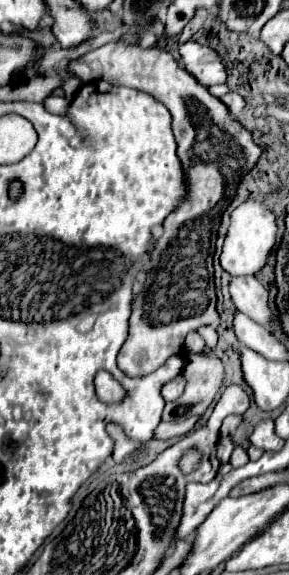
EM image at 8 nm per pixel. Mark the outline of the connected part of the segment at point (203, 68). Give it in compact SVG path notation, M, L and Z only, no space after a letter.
M183 43L179 47L181 67L191 73L201 85L209 87L225 81L225 67L221 65L219 55L211 51L211 47L199 43Z

